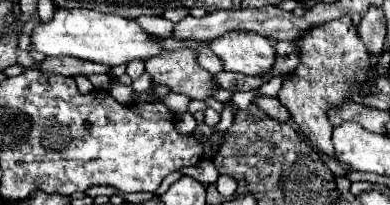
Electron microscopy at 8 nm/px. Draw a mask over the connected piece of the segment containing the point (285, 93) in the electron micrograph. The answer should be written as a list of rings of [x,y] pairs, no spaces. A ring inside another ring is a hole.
[[[341,17],[339,21],[331,21],[327,25],[321,25],[319,29],[311,29],[307,37],[301,37],[297,41],[297,47],[301,51],[301,63],[293,71],[293,77],[285,79],[277,99],[289,109],[301,133],[319,149],[319,153],[325,153],[333,159],[333,125],[327,117],[327,111],[331,107],[341,107],[349,99],[351,89],[359,91],[359,87],[363,87],[367,79],[373,79],[369,53],[363,41],[359,41],[351,17]]]

